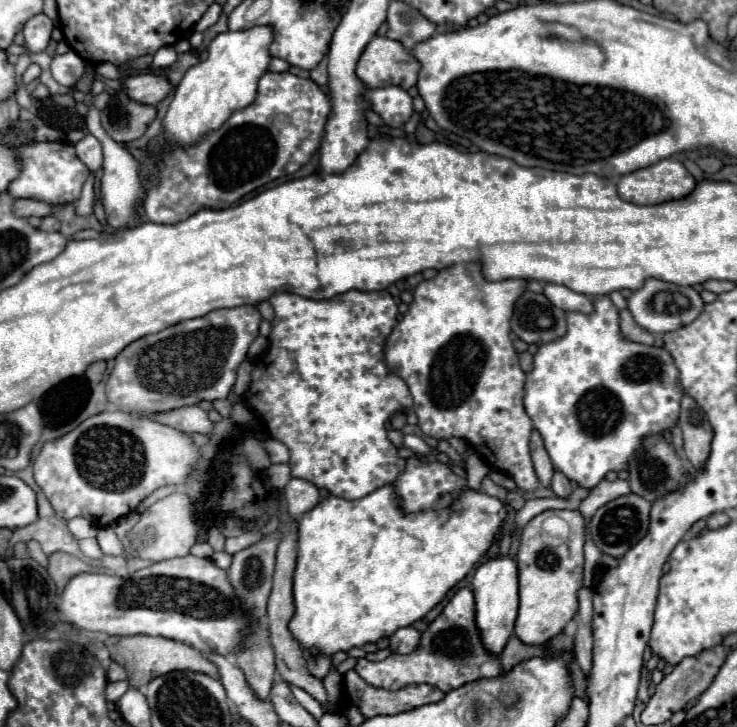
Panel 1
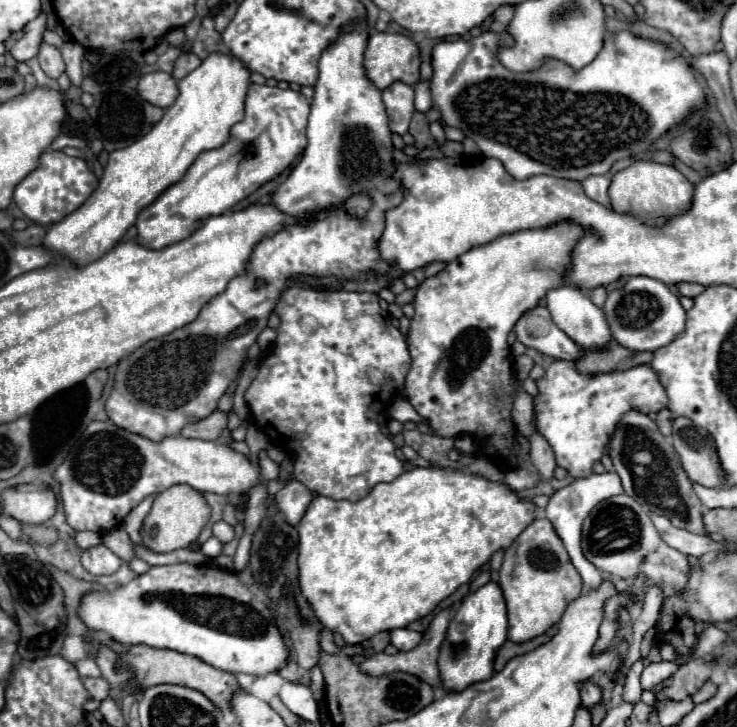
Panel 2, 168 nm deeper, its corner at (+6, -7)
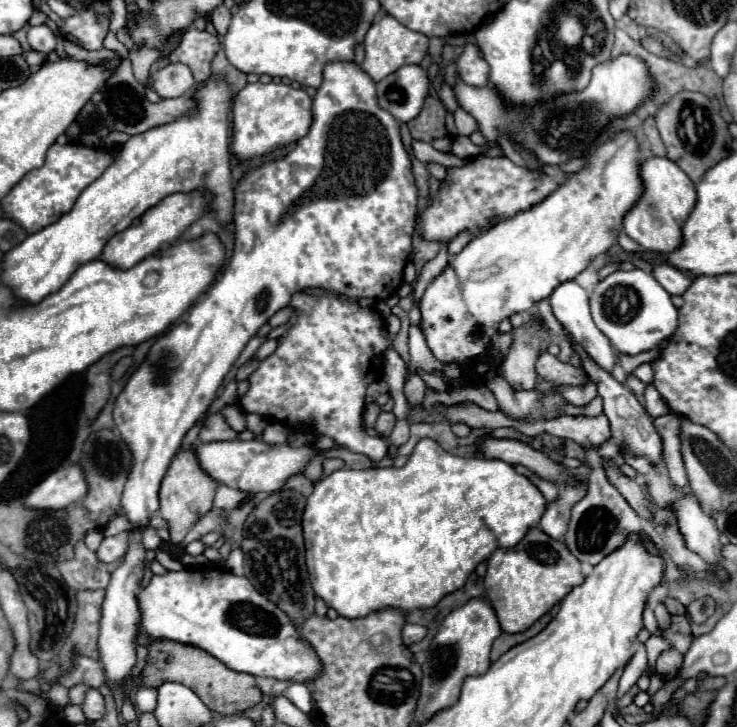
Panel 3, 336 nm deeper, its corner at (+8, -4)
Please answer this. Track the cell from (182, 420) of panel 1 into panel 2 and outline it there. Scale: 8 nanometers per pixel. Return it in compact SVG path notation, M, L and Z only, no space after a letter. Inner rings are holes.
M214 411L212 415L208 415L206 419L186 425L182 429L182 437L192 437L192 439L206 439L206 441L216 441L222 433L222 429L228 423L228 413L222 411Z

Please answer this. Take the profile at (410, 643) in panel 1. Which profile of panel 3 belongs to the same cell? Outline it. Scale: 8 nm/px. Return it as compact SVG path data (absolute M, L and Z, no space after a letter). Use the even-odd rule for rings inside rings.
M404 624L404 628L402 628L402 640L404 640L406 646L410 646L414 642L420 642L424 636L426 636L426 628L424 626Z

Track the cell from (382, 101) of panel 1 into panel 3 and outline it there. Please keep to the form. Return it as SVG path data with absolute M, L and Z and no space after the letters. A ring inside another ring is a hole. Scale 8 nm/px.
M402 66L378 84L378 104L400 124L418 116L428 94L428 76L420 66Z

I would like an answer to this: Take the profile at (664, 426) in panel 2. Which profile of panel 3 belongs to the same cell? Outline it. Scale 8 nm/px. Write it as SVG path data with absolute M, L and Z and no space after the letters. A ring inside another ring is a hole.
M648 384L646 386L646 394L644 394L644 408L646 412L652 416L652 418L660 418L660 416L666 416L670 412L670 408L666 406L664 398L658 394L658 390Z

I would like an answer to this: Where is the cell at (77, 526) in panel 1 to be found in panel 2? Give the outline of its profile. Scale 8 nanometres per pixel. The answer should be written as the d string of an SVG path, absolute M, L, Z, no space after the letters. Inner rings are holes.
M80 531L80 533L76 535L76 541L78 541L78 545L80 545L82 549L90 549L90 547L96 547L96 545L102 543L102 535L98 535L98 533L94 533L94 531Z

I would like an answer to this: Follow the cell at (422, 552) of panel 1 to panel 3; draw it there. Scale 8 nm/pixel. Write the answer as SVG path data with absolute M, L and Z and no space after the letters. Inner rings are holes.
M420 440L410 454L410 460L402 468L370 468L370 470L336 470L330 476L320 478L314 484L312 494L306 500L304 514L302 514L302 530L304 530L304 550L306 550L306 568L308 568L308 578L312 580L312 588L318 598L326 602L328 608L334 608L342 618L364 618L372 612L386 610L386 608L398 608L398 610L426 610L432 608L440 602L442 596L458 590L464 586L466 578L472 574L472 570L482 562L492 556L492 552L498 548L498 538L500 538L500 548L510 548L516 546L528 528L538 526L540 516L544 514L546 500L540 494L540 490L526 478L520 476L510 464L502 460L486 460L486 458L462 458L448 454L442 450L440 444L434 440Z

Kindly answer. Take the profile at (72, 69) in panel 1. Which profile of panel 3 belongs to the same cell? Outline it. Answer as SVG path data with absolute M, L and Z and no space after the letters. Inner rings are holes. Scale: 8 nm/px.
M32 26L28 30L28 42L32 46L32 50L42 52L42 54L50 54L56 50L56 36L52 34L52 30L48 26Z

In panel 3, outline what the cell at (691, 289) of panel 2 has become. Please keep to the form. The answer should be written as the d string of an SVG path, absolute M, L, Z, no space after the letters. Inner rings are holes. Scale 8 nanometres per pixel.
M656 266L654 268L654 278L662 284L662 288L668 292L668 294L684 294L688 290L688 286L692 284L692 280L682 274L680 270L672 268L672 266Z

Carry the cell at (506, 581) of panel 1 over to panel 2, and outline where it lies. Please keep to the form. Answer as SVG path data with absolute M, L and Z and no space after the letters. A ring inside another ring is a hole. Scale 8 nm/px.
M486 583L478 591L470 593L456 615L452 617L446 639L440 647L438 669L444 691L464 691L472 683L486 681L494 675L494 655L498 647L506 641L508 621L506 621L506 603L502 591L496 583Z

